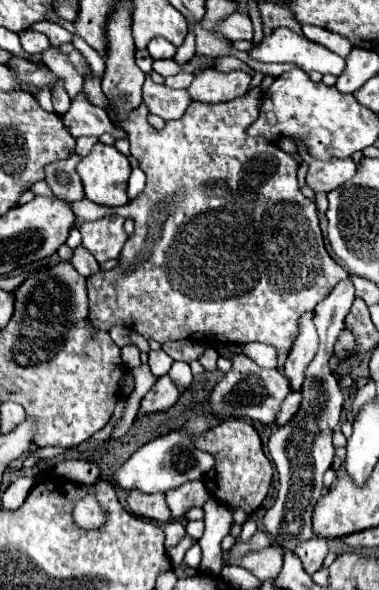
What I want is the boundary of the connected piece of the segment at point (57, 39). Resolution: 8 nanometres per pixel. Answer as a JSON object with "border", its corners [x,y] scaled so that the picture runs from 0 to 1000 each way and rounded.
{"border":[[[135,36],[92,39],[82,49],[103,53],[103,56],[119,56],[119,59],[129,63],[129,69],[135,69],[135,80],[161,80],[166,73],[182,73],[182,69],[193,66],[193,59],[187,59],[177,49],[166,49],[166,46],[150,42],[150,39],[135,39]]]}

